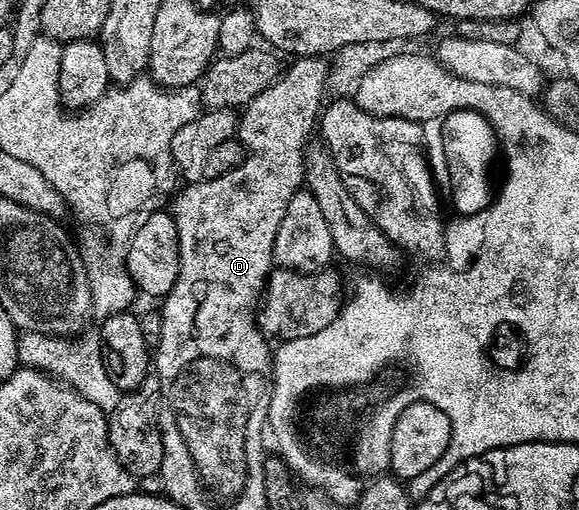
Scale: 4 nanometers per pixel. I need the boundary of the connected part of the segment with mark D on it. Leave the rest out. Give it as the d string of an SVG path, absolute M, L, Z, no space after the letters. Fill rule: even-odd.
M299 56L292 62L295 63L288 71L286 69L271 86L246 105L238 119L237 138L247 145L247 159L236 170L220 178L212 177L210 180L184 185L173 198L173 213L179 237L179 279L166 298L162 299L161 304L165 306L163 322L169 322L169 332L179 336L187 332L185 318L193 320L195 314L215 314L215 328L225 328L225 336L229 336L221 354L239 366L247 367L247 370L258 369L263 362L273 362L272 347L267 347L268 339L259 329L257 303L273 273L277 228L281 228L281 220L285 220L285 208L289 208L289 200L293 200L305 182L305 151L312 137L311 129L314 126L316 129L324 105L323 92L328 81L329 66L322 57ZM185 294L195 294L193 300L199 298L203 304L207 302L209 308L215 306L215 312L201 312L203 304L199 304L199 310L197 304L193 304L195 308L189 304L185 310Z

